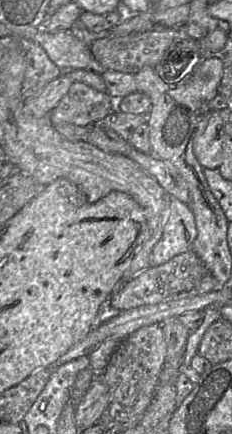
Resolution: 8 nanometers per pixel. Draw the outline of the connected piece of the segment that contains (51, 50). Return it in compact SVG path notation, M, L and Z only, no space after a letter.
M41 28L33 38L27 38L39 44L51 61L63 70L91 70L97 73L107 71L93 57L90 46L76 38L71 31L50 33Z

